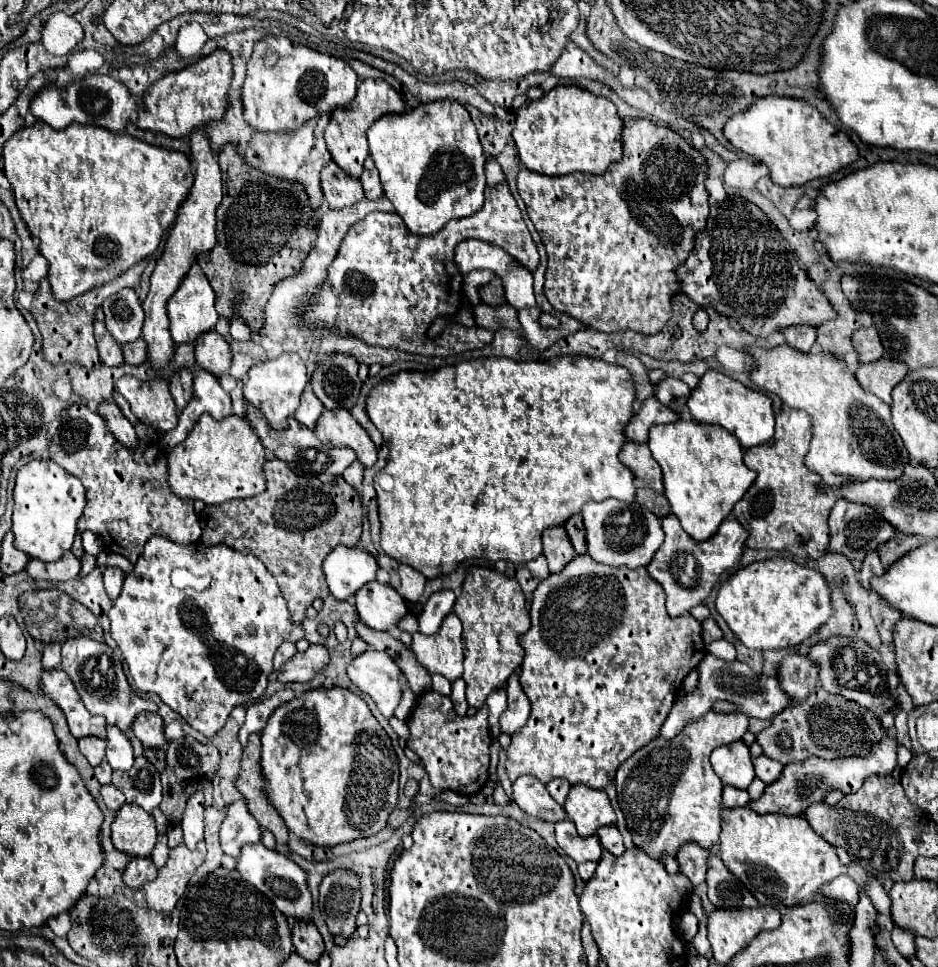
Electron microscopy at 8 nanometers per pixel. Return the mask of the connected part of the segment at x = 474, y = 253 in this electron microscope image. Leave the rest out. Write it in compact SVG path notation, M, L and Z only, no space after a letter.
M463 240L455 246L455 266L459 268L459 272L465 276L475 269L489 269L497 276L501 276L503 286L505 286L505 298L511 306L515 306L517 310L527 308L527 306L535 306L535 296L533 296L533 276L527 268L523 268L513 256L509 256L505 250L501 250L499 246L493 246L489 242L483 240Z

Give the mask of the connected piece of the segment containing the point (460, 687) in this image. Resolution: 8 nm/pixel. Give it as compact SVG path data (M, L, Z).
M455 680L451 684L451 702L455 706L455 712L459 716L465 716L469 706L467 706L467 700L465 700L465 682L463 680Z

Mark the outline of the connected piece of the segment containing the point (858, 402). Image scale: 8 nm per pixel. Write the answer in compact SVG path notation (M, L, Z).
M789 346L771 350L749 348L755 360L751 380L757 388L773 392L783 404L805 410L813 418L813 440L805 466L819 474L831 488L841 484L865 482L871 478L897 480L909 462L907 448L891 426L891 410L879 398L867 394L845 362L827 358L827 354L803 354Z

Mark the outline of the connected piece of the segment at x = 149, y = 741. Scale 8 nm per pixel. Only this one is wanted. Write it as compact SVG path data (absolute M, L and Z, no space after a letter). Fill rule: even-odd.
M139 714L139 718L133 722L133 734L141 740L143 748L161 750L167 744L163 720L159 714Z

